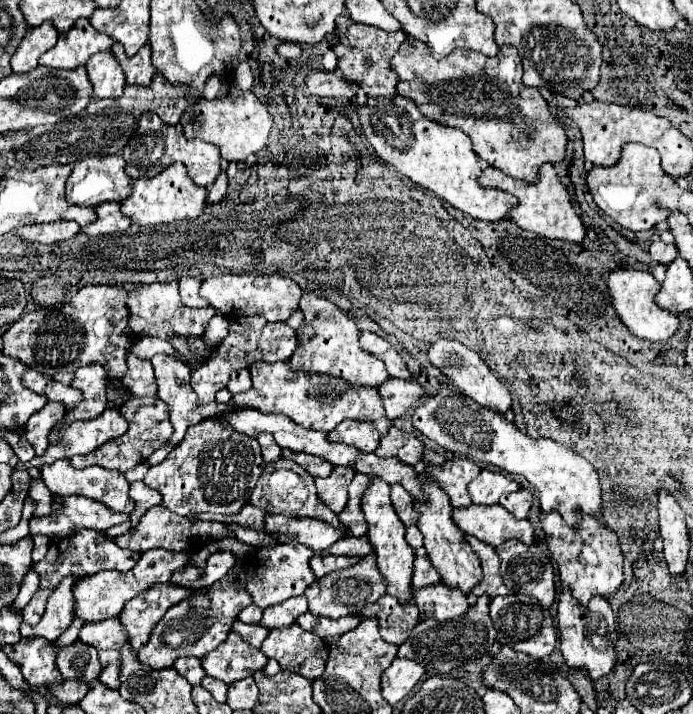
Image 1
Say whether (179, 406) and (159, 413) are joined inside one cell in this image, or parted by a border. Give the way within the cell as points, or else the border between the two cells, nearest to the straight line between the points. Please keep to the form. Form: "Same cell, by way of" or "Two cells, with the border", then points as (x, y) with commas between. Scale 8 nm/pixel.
Two cells, with the border (157, 397), (161, 398), (170, 407), (170, 422), (174, 427), (174, 434), (172, 434), (172, 437), (170, 438), (170, 441), (168, 443)

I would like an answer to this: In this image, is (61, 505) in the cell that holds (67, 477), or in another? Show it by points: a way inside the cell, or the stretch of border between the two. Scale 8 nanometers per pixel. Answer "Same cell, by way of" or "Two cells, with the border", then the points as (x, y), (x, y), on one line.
Two cells, with the border (53, 496), (86, 496), (86, 498), (102, 502), (102, 504), (116, 512), (129, 515)

